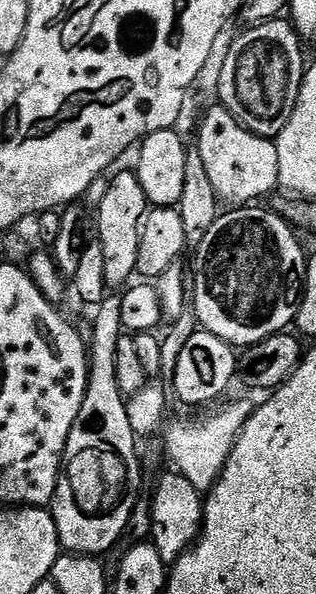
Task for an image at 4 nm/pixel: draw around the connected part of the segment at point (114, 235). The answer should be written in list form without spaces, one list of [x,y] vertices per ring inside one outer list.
[[[135,172],[122,173],[105,185],[106,192],[98,203],[98,211],[96,210],[96,241],[104,249],[104,277],[107,288],[122,289],[135,278],[138,270],[142,224],[148,214],[148,204]]]

